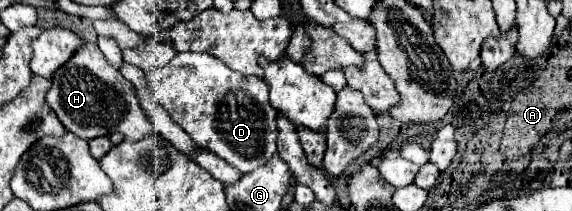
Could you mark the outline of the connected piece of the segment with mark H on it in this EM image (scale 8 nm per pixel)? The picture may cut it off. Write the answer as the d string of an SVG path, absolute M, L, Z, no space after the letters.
M84 42L76 56L72 56L68 64L56 70L46 100L64 124L64 128L82 140L120 132L124 134L124 138L136 142L154 132L152 122L146 118L144 110L136 100L134 86L106 62L96 42Z

